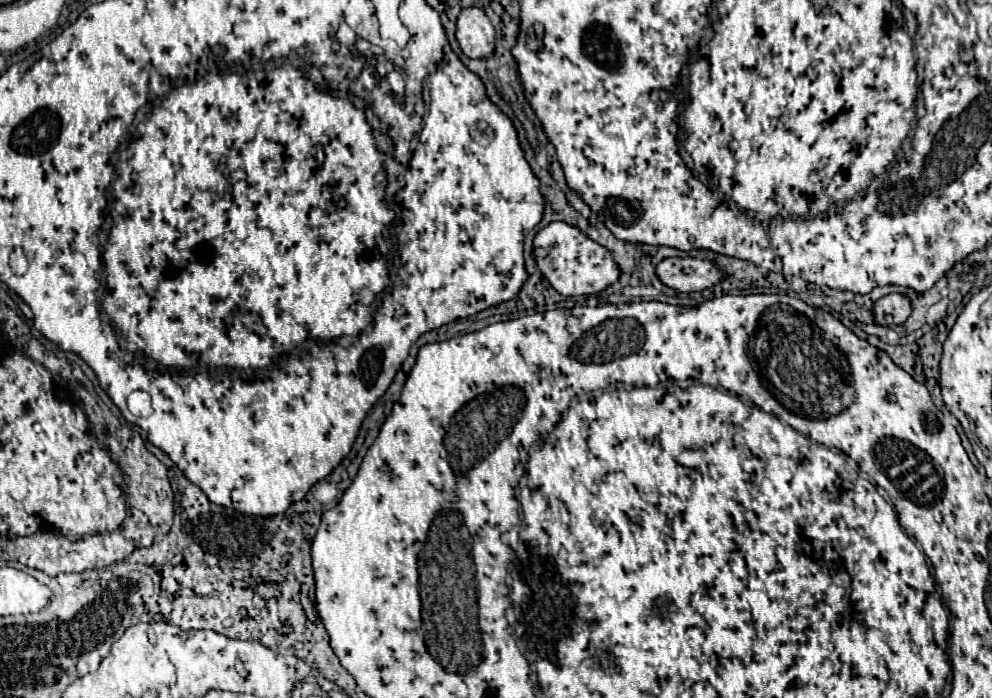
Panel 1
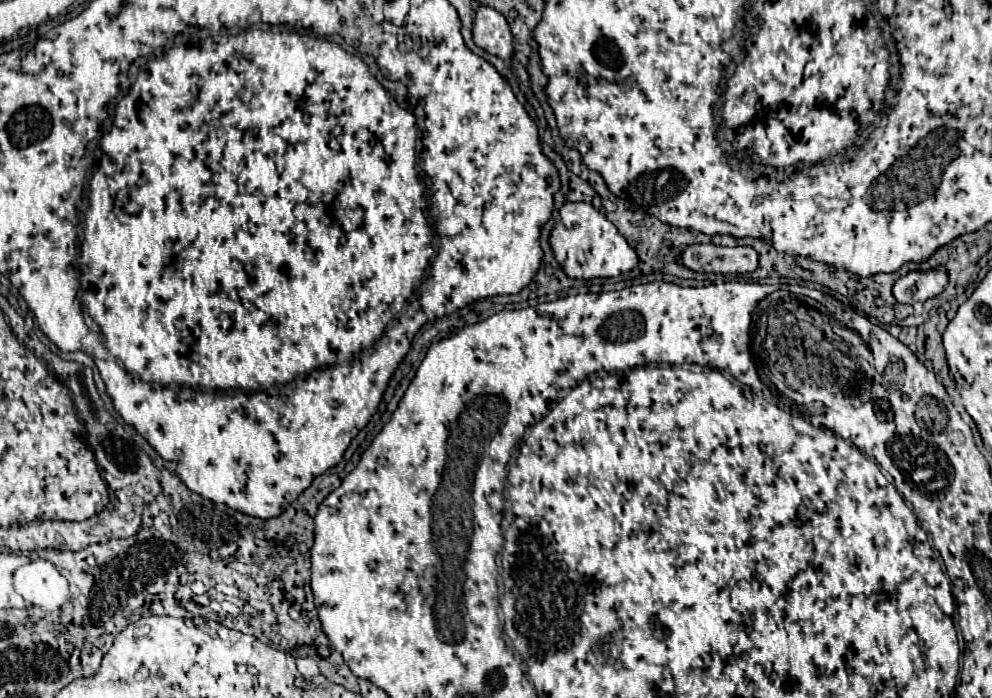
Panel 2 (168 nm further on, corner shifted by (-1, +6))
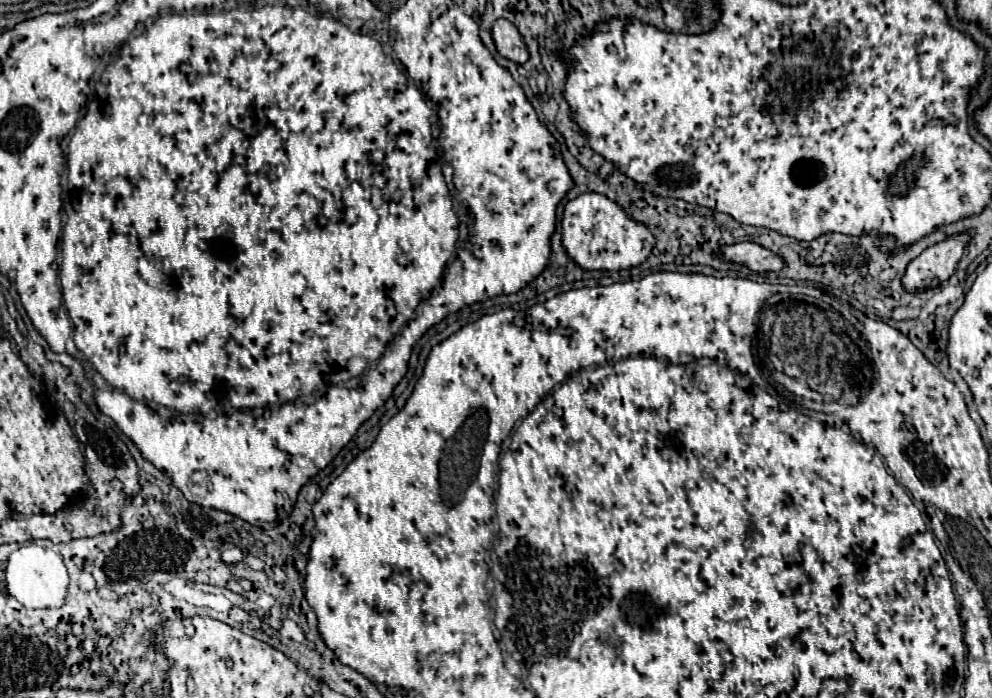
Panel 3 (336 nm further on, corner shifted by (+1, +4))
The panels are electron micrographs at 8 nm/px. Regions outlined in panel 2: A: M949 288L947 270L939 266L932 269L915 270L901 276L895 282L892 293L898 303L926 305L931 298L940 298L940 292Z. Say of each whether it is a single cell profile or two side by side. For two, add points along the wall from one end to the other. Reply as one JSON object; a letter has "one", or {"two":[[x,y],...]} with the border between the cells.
{"A":"one"}

